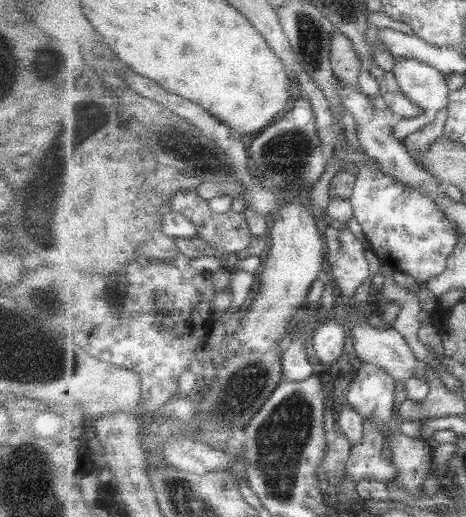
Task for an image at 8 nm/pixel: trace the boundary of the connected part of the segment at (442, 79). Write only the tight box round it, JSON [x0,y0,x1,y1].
[394,58,449,116]

